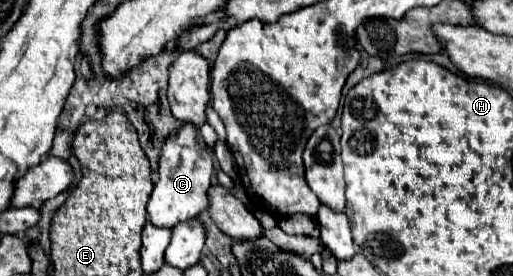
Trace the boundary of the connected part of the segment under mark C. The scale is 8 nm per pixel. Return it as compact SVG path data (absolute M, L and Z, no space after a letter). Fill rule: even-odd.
M185 124L179 134L169 138L163 144L161 160L159 160L159 180L155 182L153 194L147 204L149 220L157 228L173 228L179 222L185 222L189 218L195 218L199 212L209 208L209 198L207 198L207 188L211 186L211 178L215 174L213 168L213 158L199 158L199 144L195 138L195 130Z

